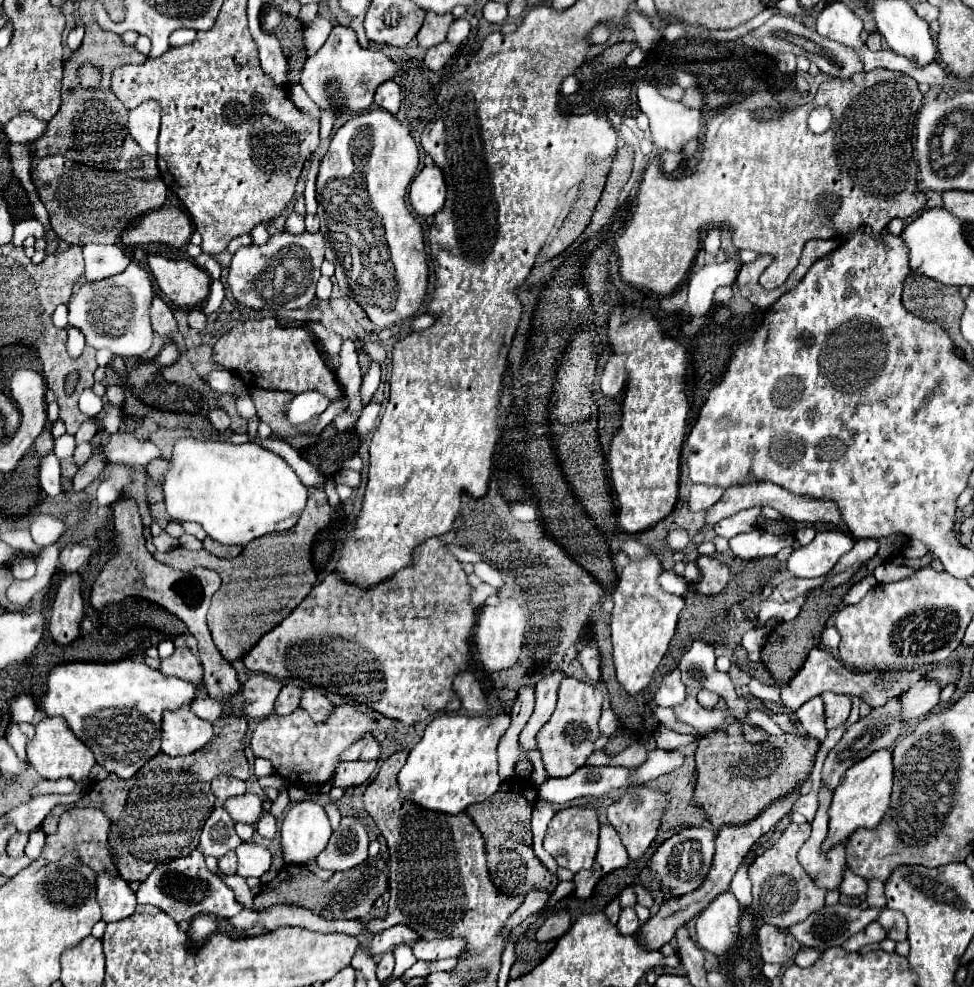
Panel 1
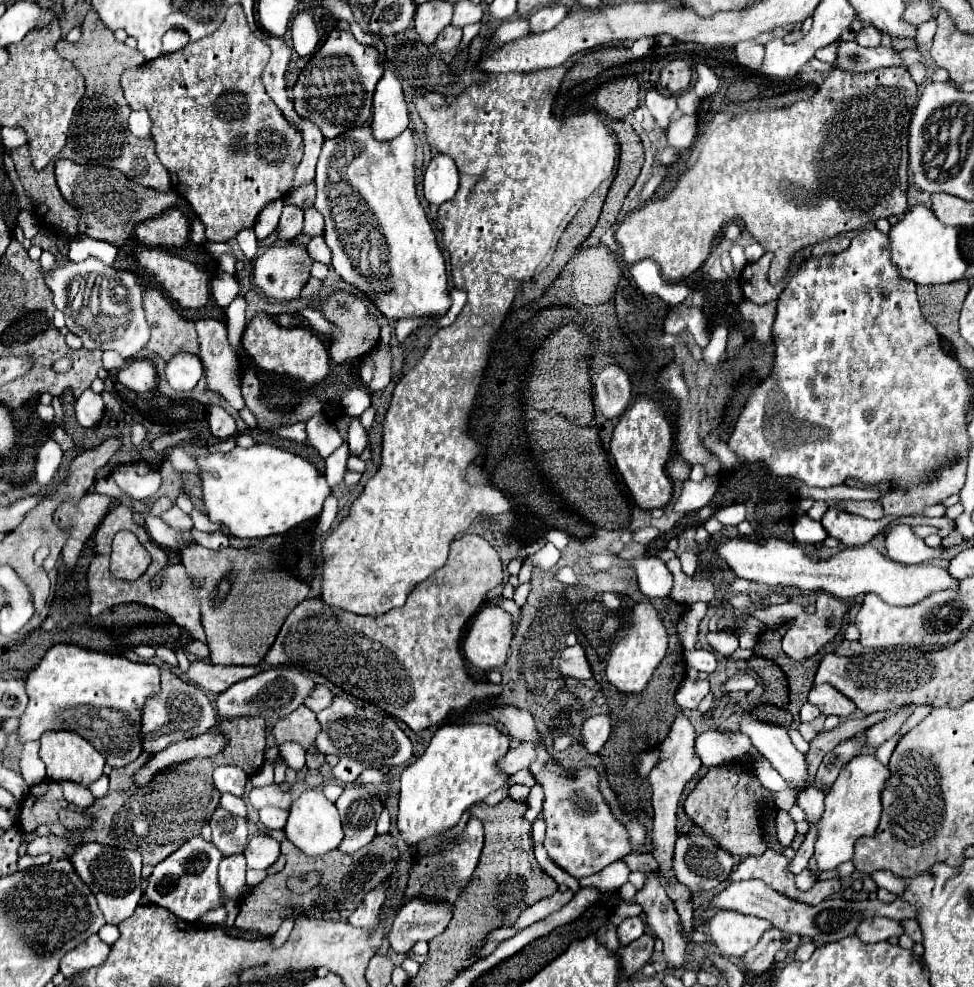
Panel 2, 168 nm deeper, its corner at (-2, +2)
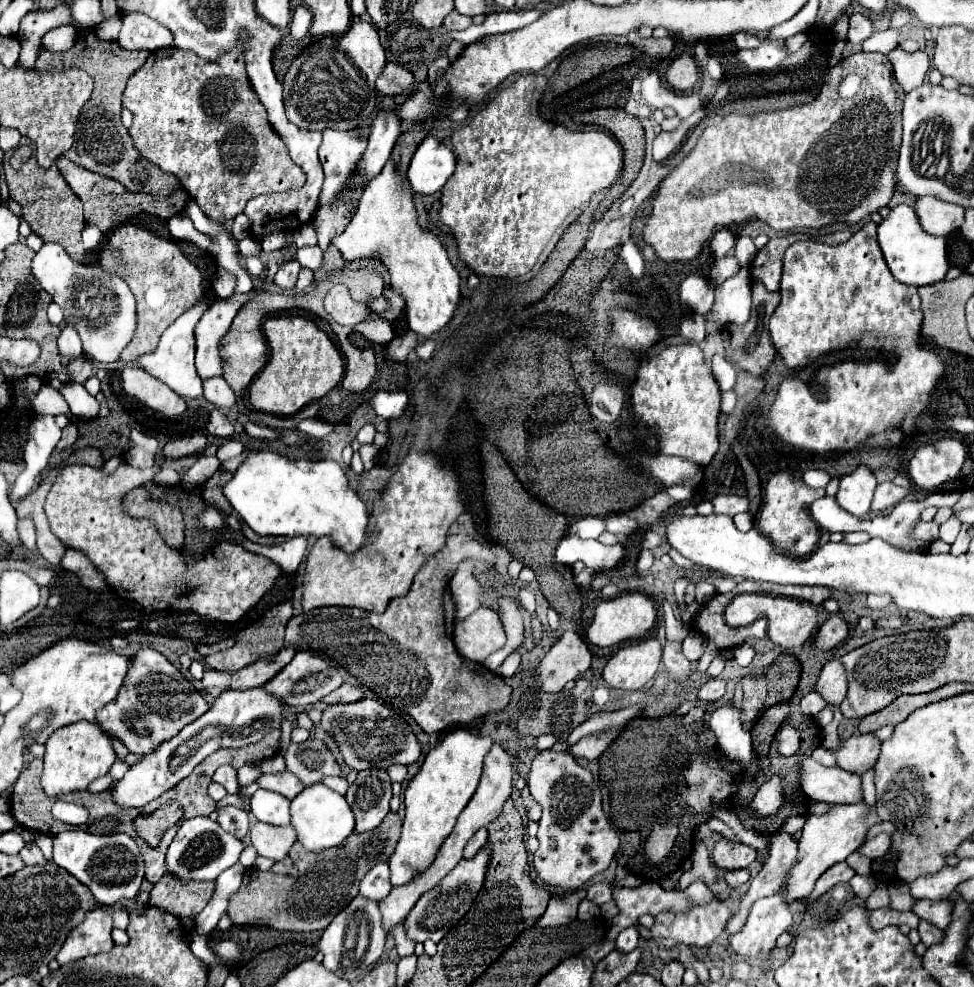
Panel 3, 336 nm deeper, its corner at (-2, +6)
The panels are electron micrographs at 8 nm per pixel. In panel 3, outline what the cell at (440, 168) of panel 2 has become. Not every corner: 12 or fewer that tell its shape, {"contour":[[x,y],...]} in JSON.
{"contour":[[425,138],[407,170],[419,194],[435,194],[455,172],[455,154]]}

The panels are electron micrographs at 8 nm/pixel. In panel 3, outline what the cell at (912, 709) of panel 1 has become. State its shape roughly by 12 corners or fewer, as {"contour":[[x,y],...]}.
{"contour":[[857,734],[833,750],[839,768],[863,774],[875,766],[881,742]]}

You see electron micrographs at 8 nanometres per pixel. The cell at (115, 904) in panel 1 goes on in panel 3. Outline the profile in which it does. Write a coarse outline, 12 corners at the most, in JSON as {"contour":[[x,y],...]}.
{"contour":[[129,834],[53,836],[53,862],[95,900],[135,898],[143,858]]}

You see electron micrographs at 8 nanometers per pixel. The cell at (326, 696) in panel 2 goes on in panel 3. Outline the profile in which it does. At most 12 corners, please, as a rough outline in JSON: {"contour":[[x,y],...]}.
{"contour":[[343,684],[323,698],[325,704],[349,704],[365,698],[359,686]]}

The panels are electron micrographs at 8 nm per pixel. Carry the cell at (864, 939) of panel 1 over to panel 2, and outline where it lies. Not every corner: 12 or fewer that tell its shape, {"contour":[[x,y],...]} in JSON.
{"contour":[[863,920],[857,938],[867,944],[901,936],[897,920]]}

